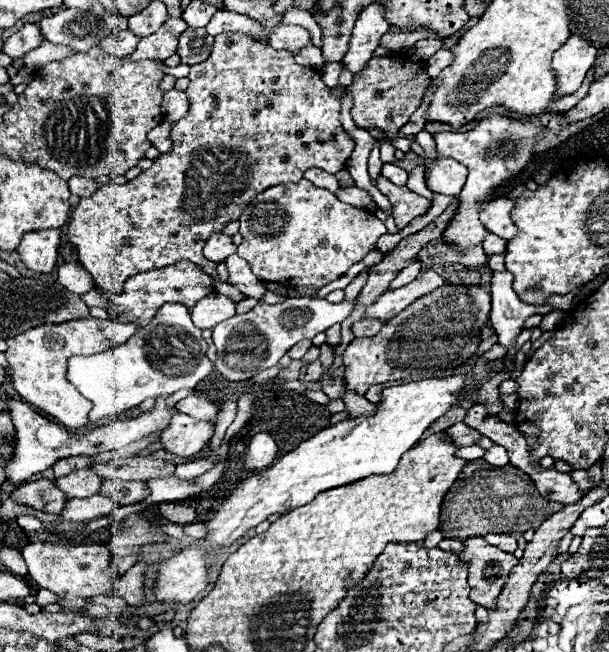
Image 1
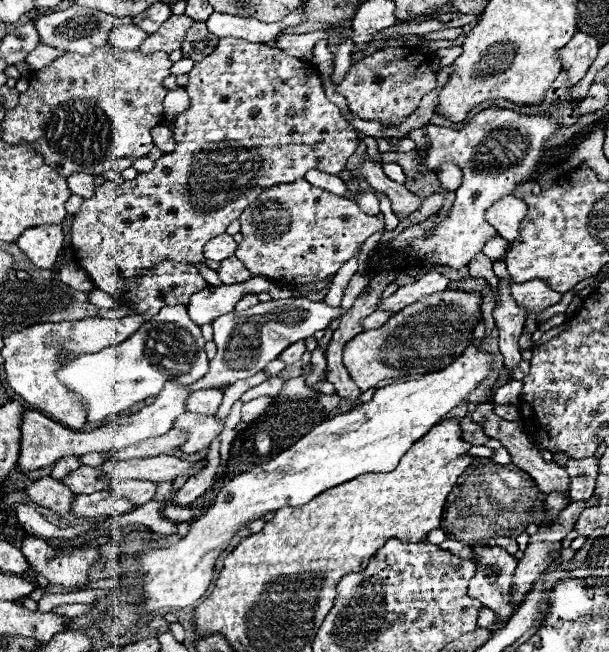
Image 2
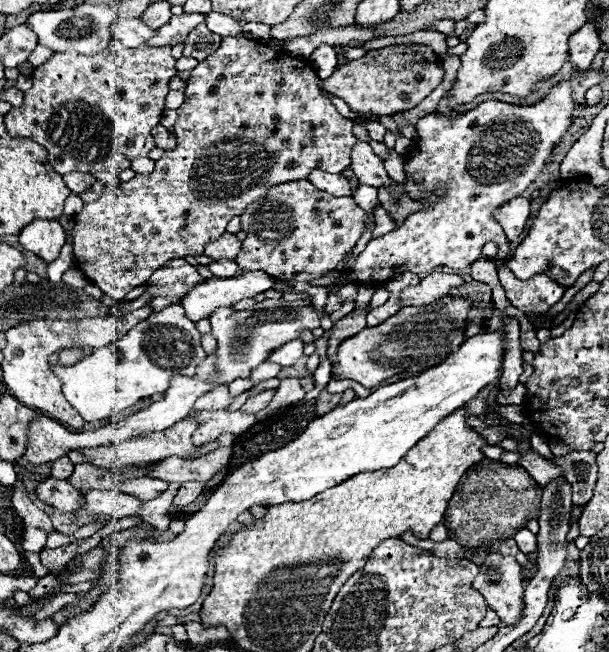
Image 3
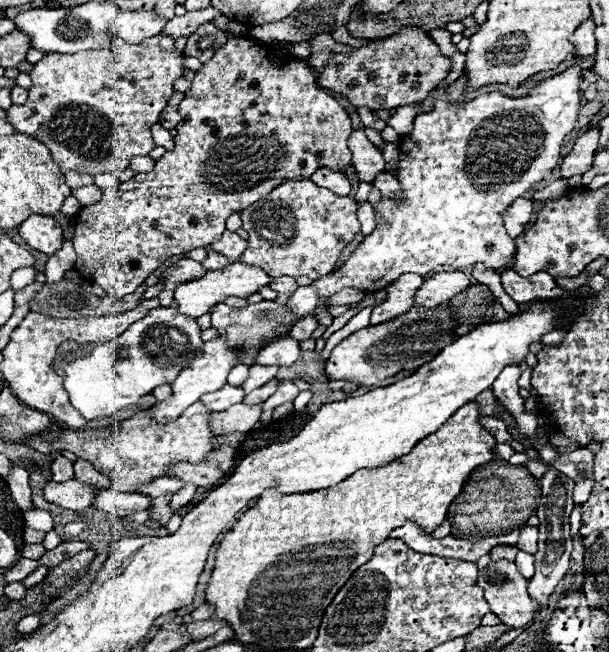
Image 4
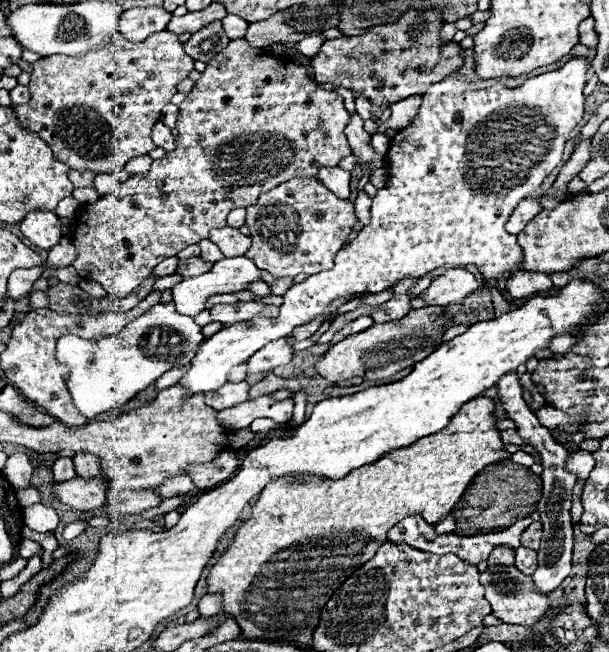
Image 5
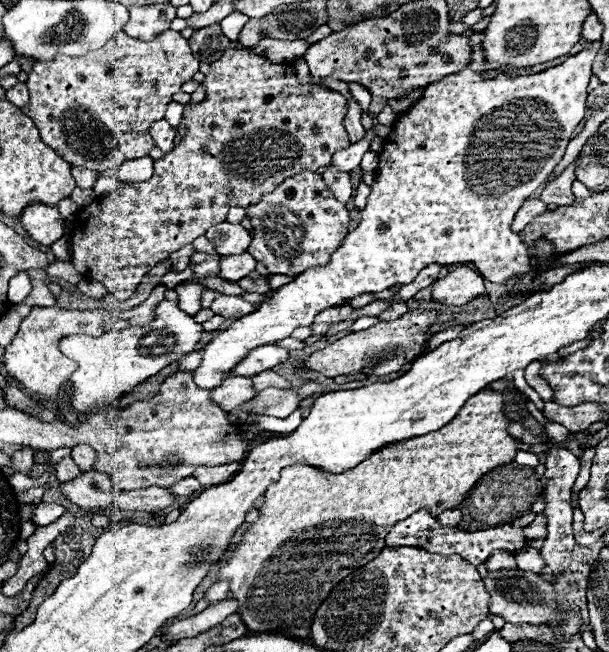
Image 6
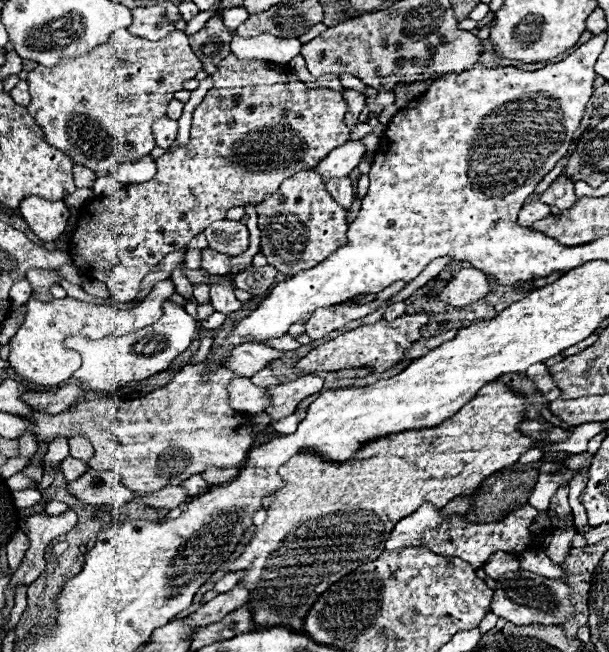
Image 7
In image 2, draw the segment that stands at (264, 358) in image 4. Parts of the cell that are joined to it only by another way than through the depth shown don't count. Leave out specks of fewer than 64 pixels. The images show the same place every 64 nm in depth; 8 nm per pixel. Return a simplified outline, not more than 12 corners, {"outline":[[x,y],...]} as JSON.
{"outline":[[296,342],[280,354],[286,364],[300,360],[306,342]]}

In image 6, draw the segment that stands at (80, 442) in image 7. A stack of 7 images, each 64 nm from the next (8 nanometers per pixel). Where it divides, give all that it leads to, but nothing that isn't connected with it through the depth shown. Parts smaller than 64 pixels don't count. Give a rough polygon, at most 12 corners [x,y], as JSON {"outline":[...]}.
{"outline":[[80,444],[72,448],[72,460],[82,472],[94,470],[96,452]]}

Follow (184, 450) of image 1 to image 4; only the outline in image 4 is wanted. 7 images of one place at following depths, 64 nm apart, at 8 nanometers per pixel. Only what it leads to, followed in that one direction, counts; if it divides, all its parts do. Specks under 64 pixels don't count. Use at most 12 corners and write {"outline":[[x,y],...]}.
{"outline":[[234,404],[210,412],[210,432],[248,432],[262,406]]}

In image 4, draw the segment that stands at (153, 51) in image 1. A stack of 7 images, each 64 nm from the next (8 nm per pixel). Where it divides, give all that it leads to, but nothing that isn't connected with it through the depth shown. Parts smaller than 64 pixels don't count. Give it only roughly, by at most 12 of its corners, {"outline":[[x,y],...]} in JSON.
{"outline":[[216,8],[186,12],[168,20],[160,34],[190,36],[200,24],[210,22]]}

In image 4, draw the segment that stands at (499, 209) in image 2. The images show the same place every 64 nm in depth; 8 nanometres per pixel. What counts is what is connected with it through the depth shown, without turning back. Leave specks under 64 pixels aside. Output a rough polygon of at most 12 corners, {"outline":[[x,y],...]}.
{"outline":[[520,198],[504,212],[508,236],[518,238],[532,216],[532,200]]}

